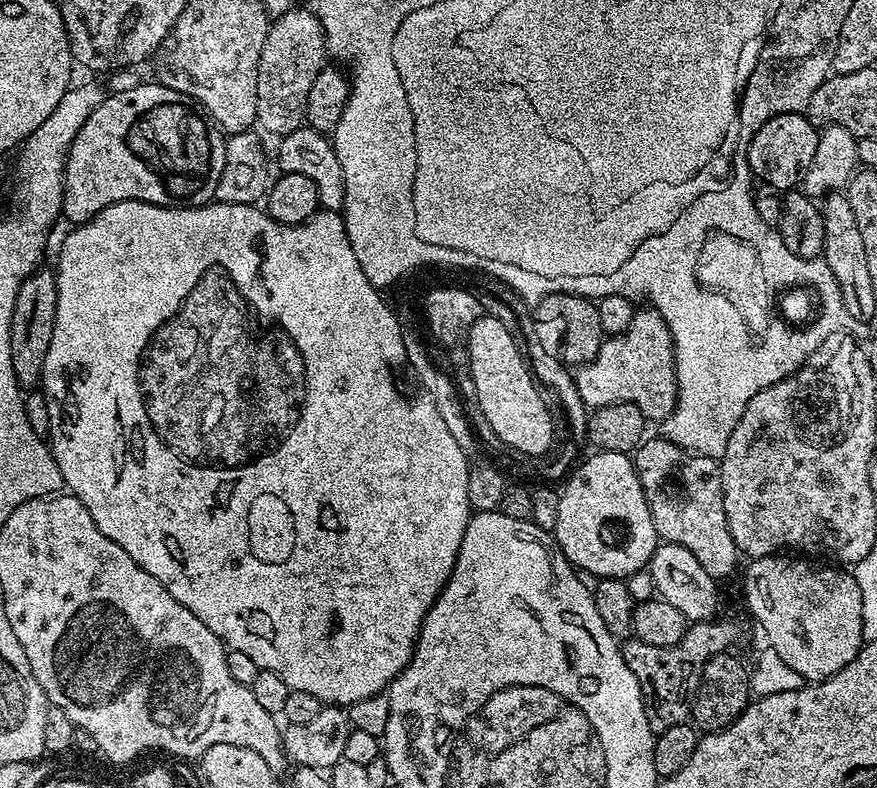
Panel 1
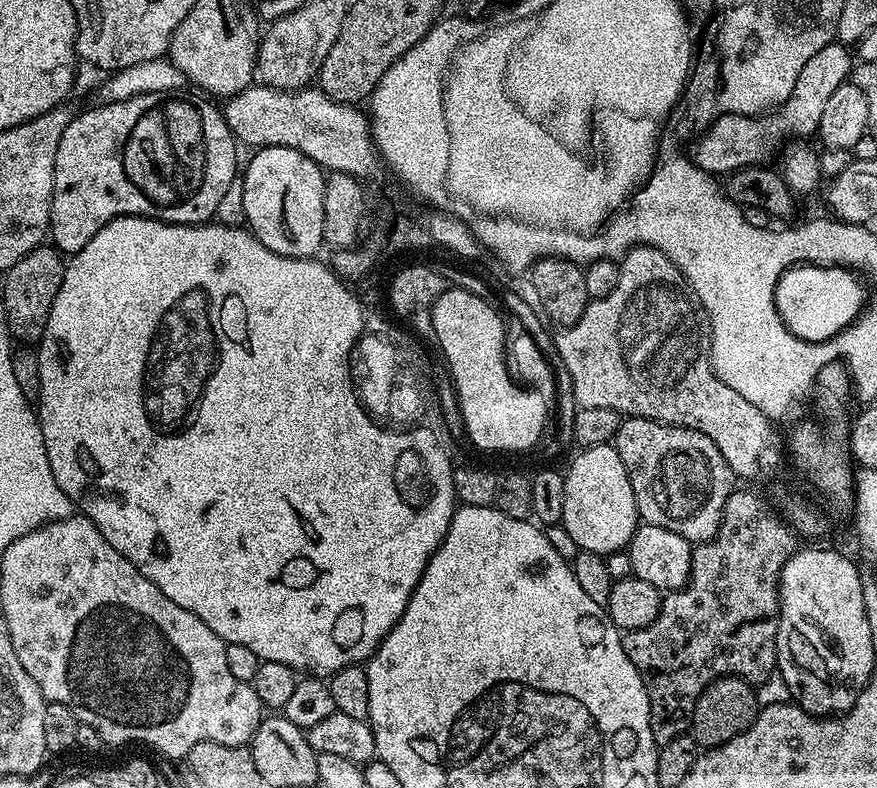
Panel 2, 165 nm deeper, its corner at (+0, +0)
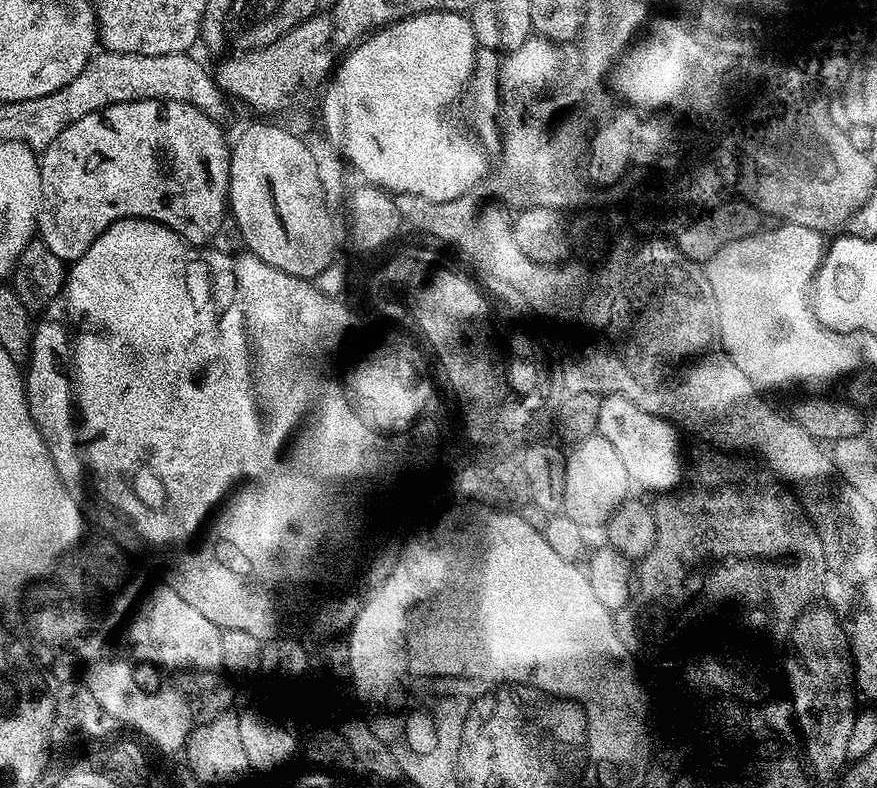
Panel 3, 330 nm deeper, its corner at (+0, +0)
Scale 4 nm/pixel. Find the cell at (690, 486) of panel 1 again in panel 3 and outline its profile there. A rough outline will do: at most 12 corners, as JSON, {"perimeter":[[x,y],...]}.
{"perimeter":[[621,396],[600,402],[596,430],[633,489],[681,487],[681,433]]}

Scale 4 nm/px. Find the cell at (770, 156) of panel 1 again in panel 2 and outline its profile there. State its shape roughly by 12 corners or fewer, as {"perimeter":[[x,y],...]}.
{"perimeter":[[822,46],[771,114],[726,114],[696,137],[700,169],[764,166],[787,139],[815,137],[853,71]]}

